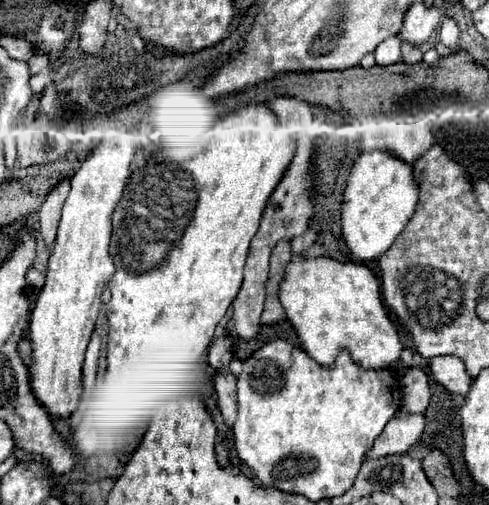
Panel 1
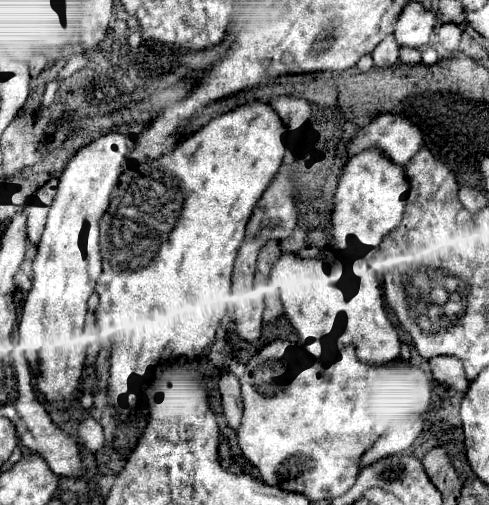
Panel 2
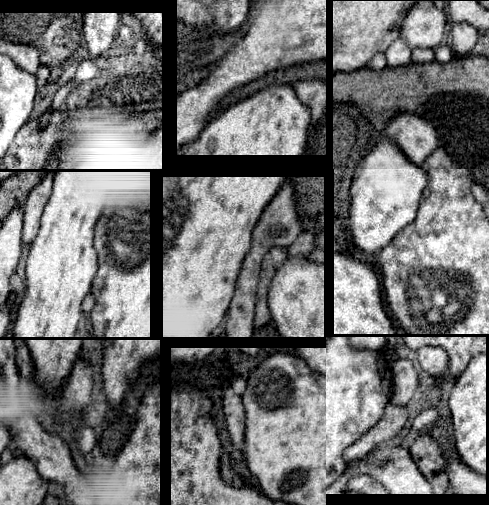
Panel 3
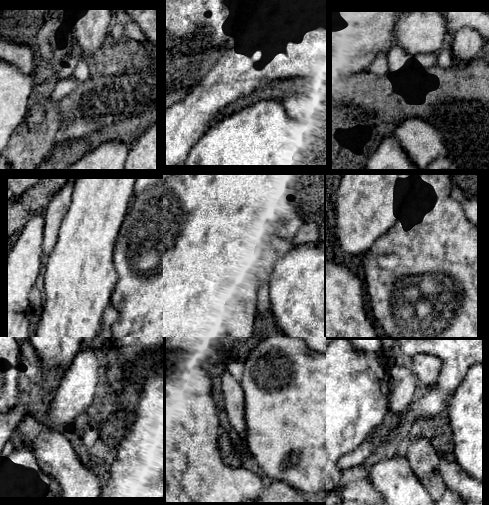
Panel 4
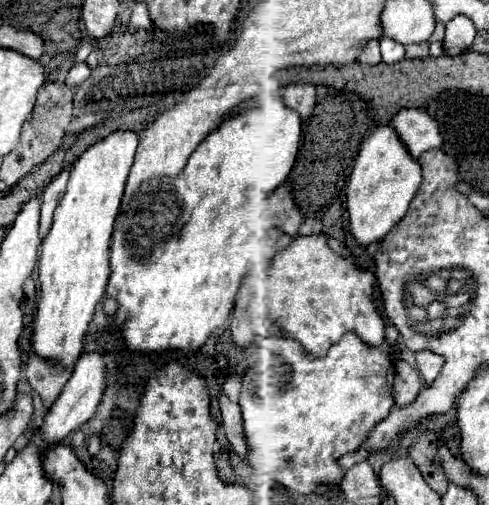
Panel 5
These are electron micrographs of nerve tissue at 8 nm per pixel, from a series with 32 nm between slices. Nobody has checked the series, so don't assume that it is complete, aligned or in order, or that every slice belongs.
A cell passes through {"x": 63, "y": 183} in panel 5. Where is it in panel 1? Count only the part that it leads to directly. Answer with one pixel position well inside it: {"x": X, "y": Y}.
{"x": 51, "y": 213}

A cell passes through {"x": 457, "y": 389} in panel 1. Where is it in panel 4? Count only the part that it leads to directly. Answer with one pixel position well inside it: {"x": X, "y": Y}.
{"x": 429, "y": 367}

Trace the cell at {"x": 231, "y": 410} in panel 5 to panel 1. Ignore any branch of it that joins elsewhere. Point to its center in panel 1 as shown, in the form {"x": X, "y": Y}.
{"x": 225, "y": 383}

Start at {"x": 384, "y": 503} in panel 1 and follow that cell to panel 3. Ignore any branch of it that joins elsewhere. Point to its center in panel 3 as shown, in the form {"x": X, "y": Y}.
{"x": 364, "y": 485}

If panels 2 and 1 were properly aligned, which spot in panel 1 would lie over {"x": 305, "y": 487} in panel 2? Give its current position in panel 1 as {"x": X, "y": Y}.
{"x": 304, "y": 487}

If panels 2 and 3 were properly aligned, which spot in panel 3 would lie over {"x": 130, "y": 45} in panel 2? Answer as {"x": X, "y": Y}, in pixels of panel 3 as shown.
{"x": 135, "y": 57}

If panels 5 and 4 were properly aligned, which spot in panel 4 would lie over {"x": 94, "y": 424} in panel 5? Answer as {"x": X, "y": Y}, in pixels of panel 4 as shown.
{"x": 92, "y": 416}

